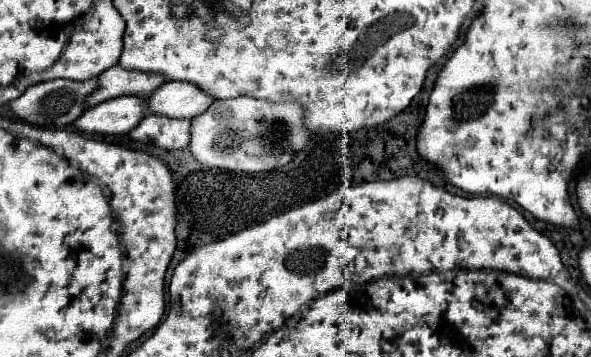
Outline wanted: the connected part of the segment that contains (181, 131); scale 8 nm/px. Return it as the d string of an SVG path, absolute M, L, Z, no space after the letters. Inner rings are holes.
M147 114L147 118L143 118L143 122L135 130L131 130L129 136L139 142L153 142L155 146L165 150L185 148L191 140L191 120Z

